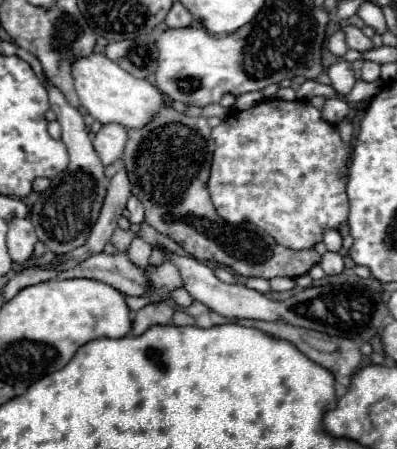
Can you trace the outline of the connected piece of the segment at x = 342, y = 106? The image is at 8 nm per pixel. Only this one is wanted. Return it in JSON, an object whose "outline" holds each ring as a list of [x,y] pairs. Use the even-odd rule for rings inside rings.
{"outline":[[[329,98],[323,106],[323,118],[331,124],[341,122],[347,116],[347,112],[349,112],[349,104],[341,98]]]}

